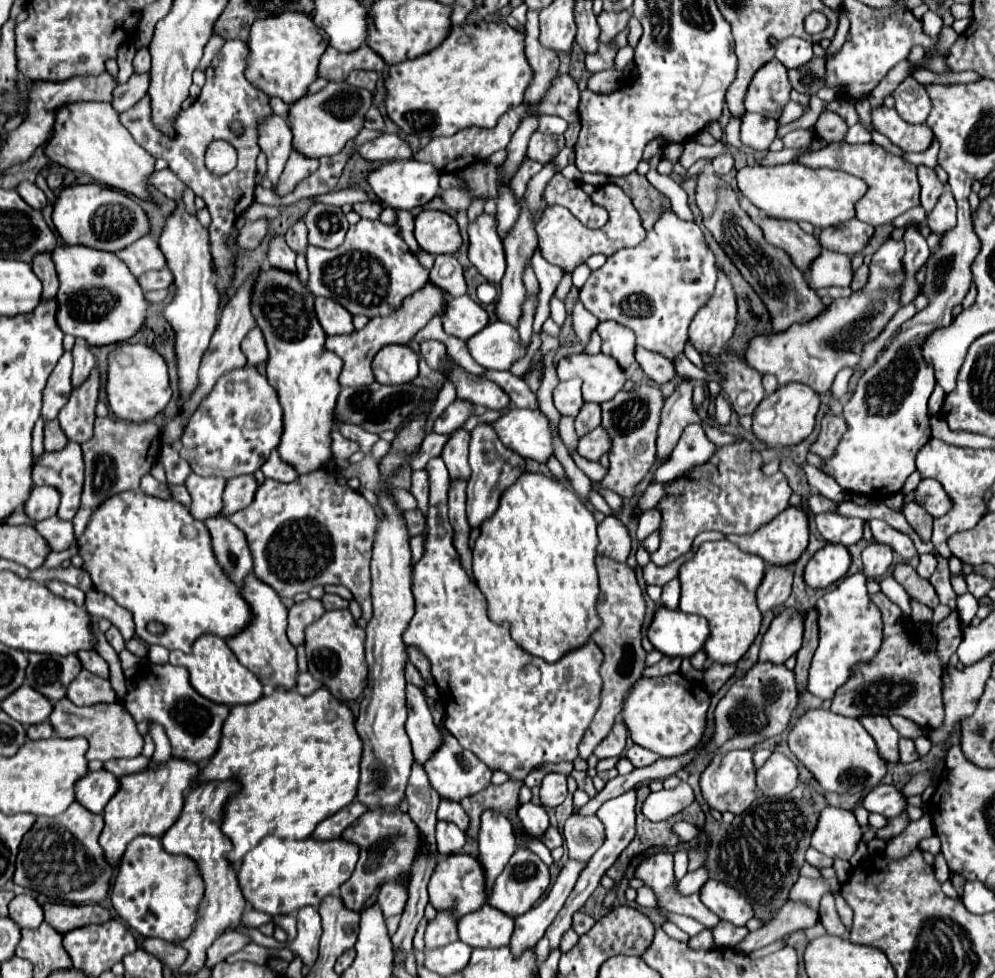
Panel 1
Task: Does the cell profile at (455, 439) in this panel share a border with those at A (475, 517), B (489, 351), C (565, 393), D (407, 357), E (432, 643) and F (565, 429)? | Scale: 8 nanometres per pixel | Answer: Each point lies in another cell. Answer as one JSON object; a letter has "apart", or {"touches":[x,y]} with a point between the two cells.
{"A":{"touches":[468,457]},"B":"apart","C":"apart","D":"apart","E":{"touches":[445,467]},"F":"apart"}

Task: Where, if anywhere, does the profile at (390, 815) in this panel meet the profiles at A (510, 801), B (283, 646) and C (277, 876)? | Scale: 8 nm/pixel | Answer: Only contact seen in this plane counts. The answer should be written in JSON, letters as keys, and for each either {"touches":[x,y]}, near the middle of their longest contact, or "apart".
{"A":"apart","B":"apart","C":{"touches":[354,865]}}

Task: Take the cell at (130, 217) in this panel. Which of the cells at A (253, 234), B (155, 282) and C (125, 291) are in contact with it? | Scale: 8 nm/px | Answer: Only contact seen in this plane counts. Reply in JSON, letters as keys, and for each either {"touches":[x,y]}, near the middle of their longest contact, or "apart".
{"A":"apart","B":"apart","C":{"touches":[89,247]}}

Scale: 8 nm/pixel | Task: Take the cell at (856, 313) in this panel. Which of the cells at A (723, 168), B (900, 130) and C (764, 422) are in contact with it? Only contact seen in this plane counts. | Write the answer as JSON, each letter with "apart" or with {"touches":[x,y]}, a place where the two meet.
{"A":"apart","B":"apart","C":{"touches":[803,385]}}

